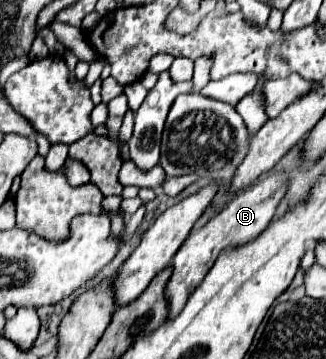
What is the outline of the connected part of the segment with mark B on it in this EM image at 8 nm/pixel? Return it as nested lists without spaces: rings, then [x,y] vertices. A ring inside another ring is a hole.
[[[282,174],[266,176],[264,180],[252,184],[250,188],[246,188],[244,192],[234,196],[220,214],[216,214],[210,222],[206,222],[200,230],[192,232],[184,240],[184,244],[180,246],[180,250],[176,252],[176,256],[172,260],[172,276],[166,282],[166,304],[168,304],[170,320],[174,316],[178,316],[178,312],[182,312],[186,300],[196,290],[196,286],[204,280],[204,276],[208,274],[208,270],[212,268],[212,264],[216,262],[216,258],[222,250],[234,248],[234,246],[236,248],[244,246],[246,242],[252,242],[266,230],[266,226],[272,222],[272,218],[276,214],[276,206],[280,204],[280,200],[286,192],[284,184],[286,184],[286,180]]]

